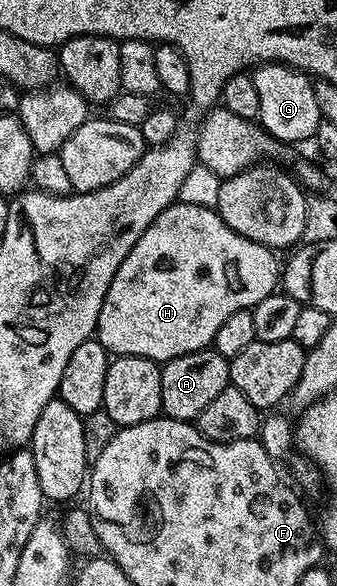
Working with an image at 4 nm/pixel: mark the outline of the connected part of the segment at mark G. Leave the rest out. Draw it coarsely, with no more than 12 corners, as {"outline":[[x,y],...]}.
{"outline":[[252,70],[256,120],[282,143],[312,142],[321,122],[308,73]]}

